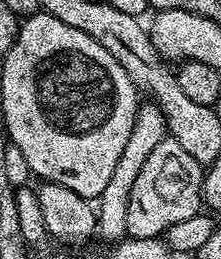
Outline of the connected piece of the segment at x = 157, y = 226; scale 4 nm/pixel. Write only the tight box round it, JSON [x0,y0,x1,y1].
[128,137,203,239]

